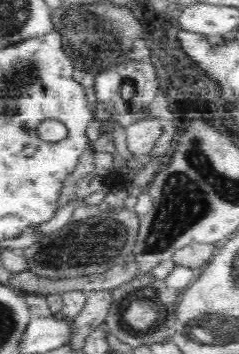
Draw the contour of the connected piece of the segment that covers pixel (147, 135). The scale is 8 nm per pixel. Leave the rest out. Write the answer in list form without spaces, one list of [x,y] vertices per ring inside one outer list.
[[[155,117],[131,123],[131,125],[126,127],[129,151],[138,158],[148,155],[155,149],[155,145],[159,143],[159,139],[163,137],[163,131],[165,131],[163,127],[165,124],[166,122]]]

